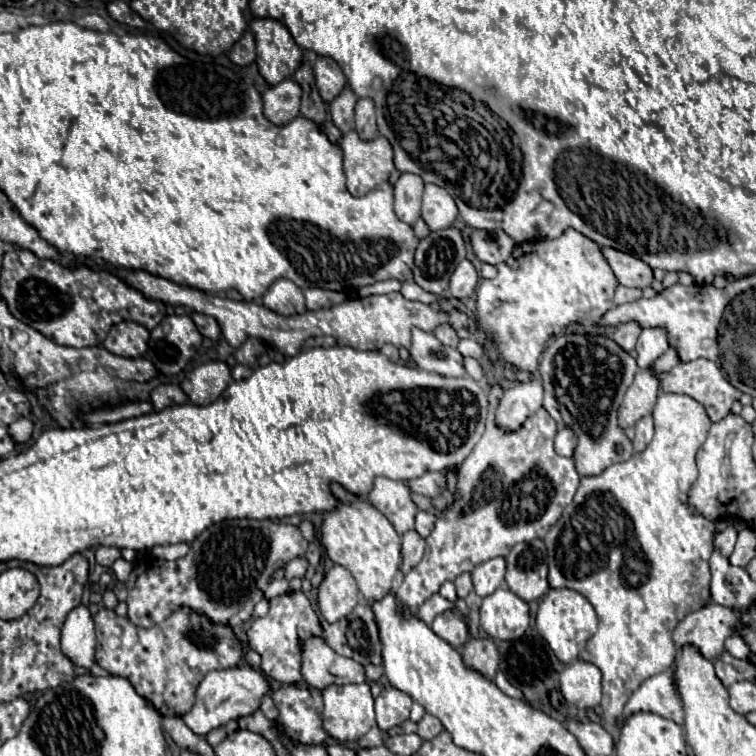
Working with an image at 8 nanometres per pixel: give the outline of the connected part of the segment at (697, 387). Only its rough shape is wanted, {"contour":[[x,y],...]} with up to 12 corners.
{"contour":[[714,362],[676,364],[664,392],[694,398],[712,422],[730,414],[740,392]]}

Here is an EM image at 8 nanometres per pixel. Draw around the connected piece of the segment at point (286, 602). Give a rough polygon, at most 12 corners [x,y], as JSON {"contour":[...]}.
{"contour":[[304,592],[270,600],[248,630],[262,672],[302,680],[302,642],[324,630]]}

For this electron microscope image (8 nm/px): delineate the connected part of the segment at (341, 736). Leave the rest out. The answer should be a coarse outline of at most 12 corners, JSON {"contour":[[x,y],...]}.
{"contour":[[330,686],[324,730],[356,742],[376,726],[370,686]]}

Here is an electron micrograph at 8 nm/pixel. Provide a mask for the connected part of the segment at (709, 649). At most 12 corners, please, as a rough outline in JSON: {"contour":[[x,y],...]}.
{"contour":[[710,602],[678,622],[678,648],[714,660],[738,614]]}

